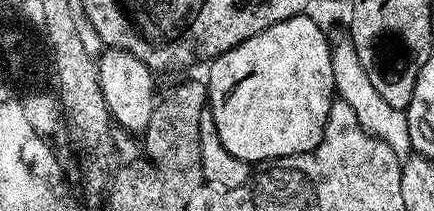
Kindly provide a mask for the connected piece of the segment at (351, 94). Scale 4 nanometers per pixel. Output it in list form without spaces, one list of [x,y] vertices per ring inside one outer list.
[[[351,38],[335,41],[332,49],[332,69],[336,83],[336,96],[344,100],[346,106],[350,106],[350,110],[354,110],[354,114],[358,114],[358,122],[362,122],[362,126],[369,134],[386,142],[386,146],[390,146],[390,150],[396,157],[407,157],[412,152],[412,143],[405,109],[388,105],[383,100],[382,94],[378,94],[378,90],[374,90],[366,70],[362,70],[362,66],[358,62],[358,50],[354,50],[354,42]]]

